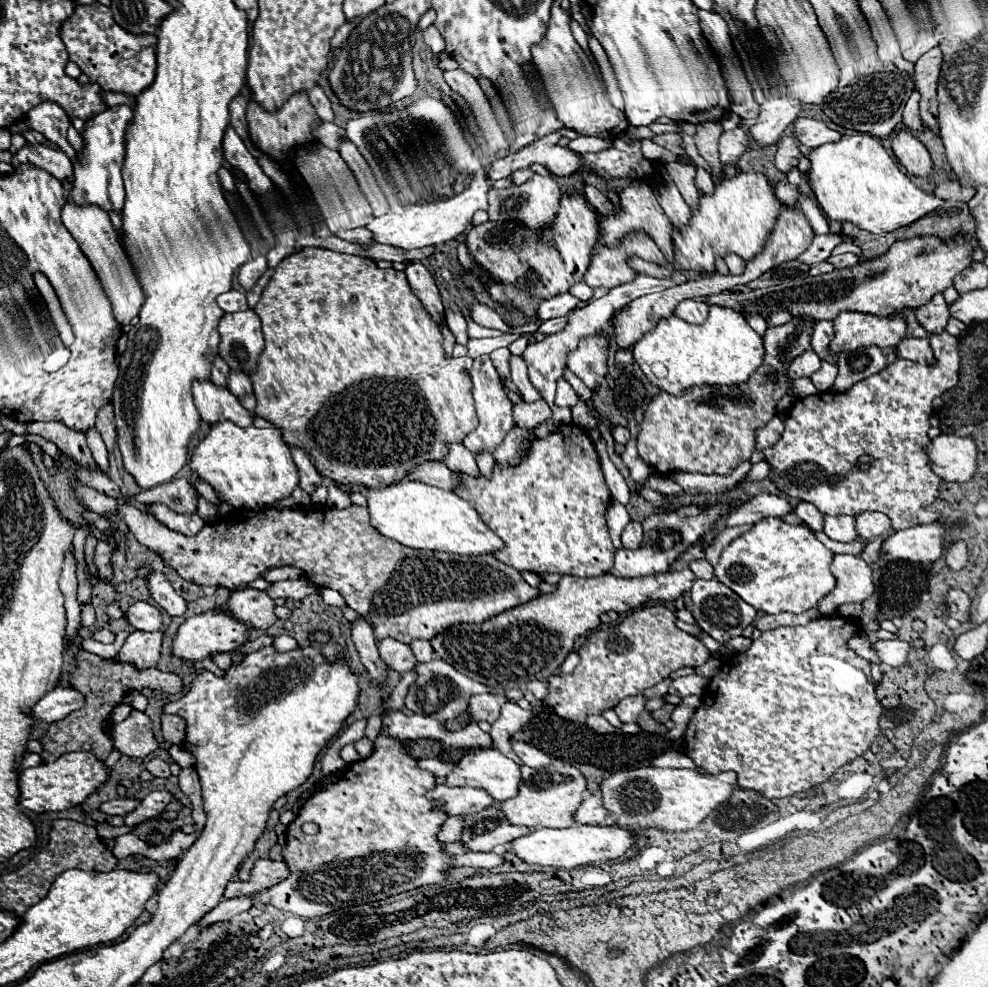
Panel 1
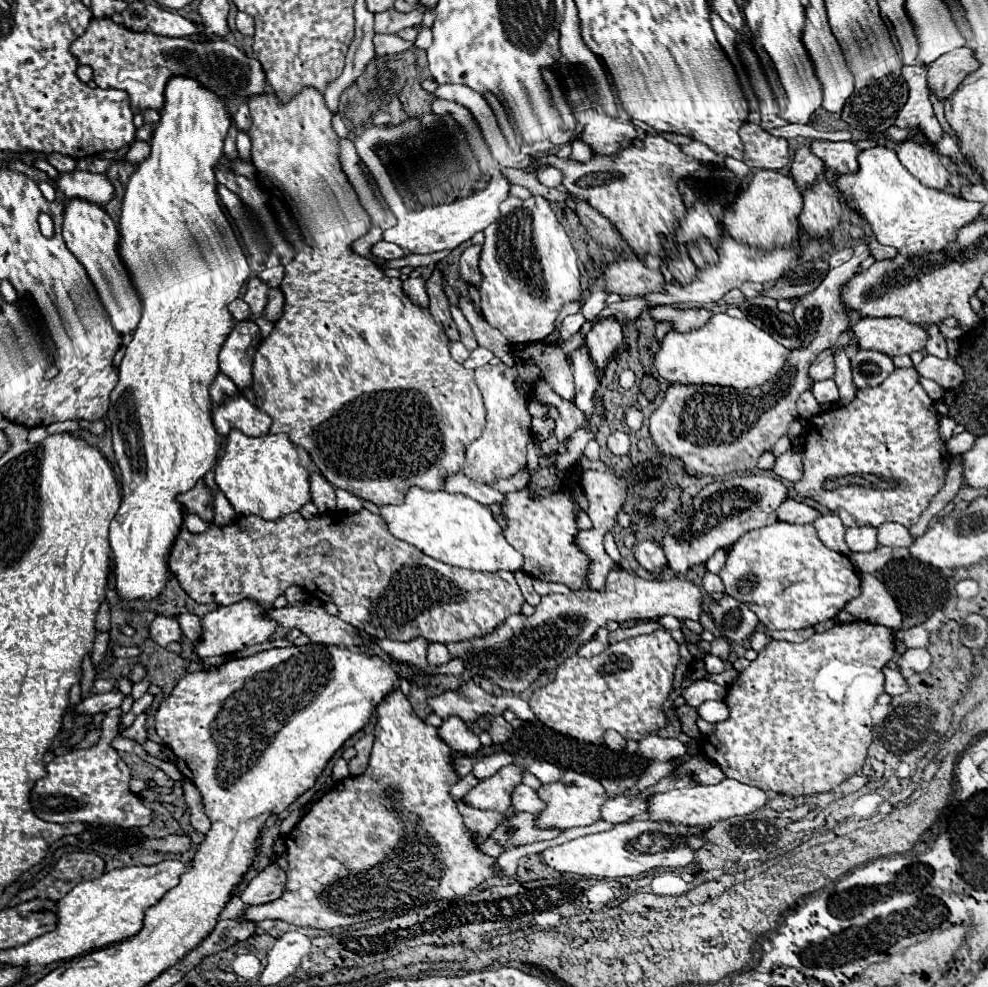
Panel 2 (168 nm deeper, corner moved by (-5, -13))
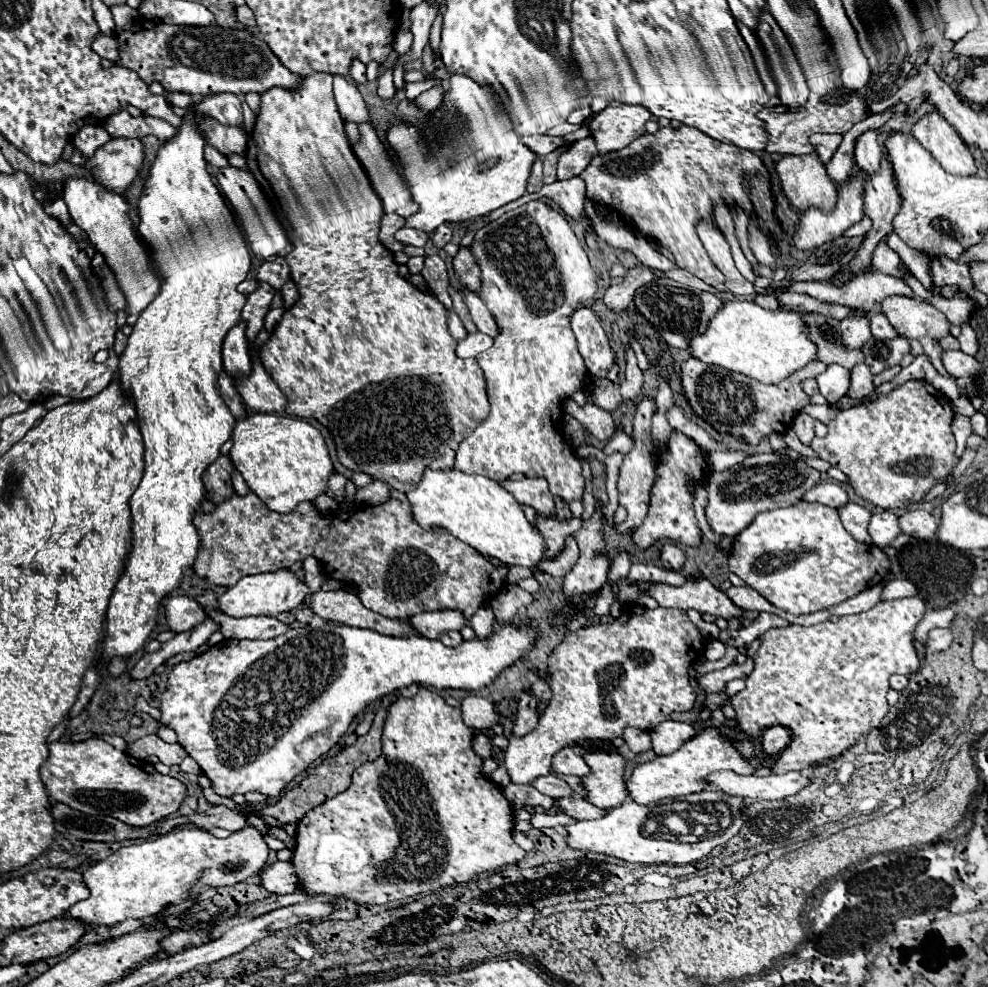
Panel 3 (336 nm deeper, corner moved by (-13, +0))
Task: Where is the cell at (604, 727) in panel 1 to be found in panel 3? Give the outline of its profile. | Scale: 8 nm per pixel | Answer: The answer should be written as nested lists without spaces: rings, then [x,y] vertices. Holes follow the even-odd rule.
[[[627,727],[625,733],[623,733],[623,739],[627,741],[627,745],[629,745],[629,749],[633,753],[643,753],[643,751],[651,749],[651,737],[649,737],[647,731],[639,731],[639,729]]]

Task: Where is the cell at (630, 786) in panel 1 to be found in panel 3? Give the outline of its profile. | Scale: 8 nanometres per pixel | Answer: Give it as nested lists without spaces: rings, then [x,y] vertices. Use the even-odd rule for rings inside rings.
[[[719,771],[711,773],[705,781],[711,785],[713,791],[731,797],[741,797],[747,801],[783,799],[787,795],[795,795],[809,783],[809,779],[797,771],[785,775],[767,775],[767,777],[739,775],[735,771]]]

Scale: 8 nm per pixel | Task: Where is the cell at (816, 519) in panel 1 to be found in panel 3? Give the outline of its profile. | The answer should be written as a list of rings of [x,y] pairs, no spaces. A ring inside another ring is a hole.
[[[849,501],[849,503],[841,505],[841,507],[837,507],[837,513],[841,517],[841,523],[843,523],[845,531],[853,539],[857,539],[861,543],[871,543],[869,533],[867,533],[867,523],[869,523],[869,515],[871,515],[869,509]]]

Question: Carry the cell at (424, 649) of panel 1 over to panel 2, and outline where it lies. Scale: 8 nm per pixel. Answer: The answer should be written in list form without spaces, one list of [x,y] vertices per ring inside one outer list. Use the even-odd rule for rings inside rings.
[[[429,644],[429,652],[427,652],[427,662],[431,668],[447,664],[451,660],[451,654],[447,650],[445,644]]]

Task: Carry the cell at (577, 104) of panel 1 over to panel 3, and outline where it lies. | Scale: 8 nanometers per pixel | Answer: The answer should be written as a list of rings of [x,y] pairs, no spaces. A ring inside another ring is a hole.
[[[623,105],[623,109],[605,107],[591,119],[589,131],[597,143],[597,151],[609,153],[619,151],[641,137],[649,119],[651,113],[641,105]]]

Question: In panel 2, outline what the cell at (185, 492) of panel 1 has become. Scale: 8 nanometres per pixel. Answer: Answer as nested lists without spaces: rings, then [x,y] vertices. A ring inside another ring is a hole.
[[[199,480],[189,492],[179,494],[177,500],[185,506],[187,512],[201,516],[207,524],[213,522],[213,496],[211,496],[211,488],[207,488],[203,480]]]

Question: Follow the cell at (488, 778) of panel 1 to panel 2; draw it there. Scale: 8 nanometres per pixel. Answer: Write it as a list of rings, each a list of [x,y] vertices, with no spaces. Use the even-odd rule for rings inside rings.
[[[519,784],[513,792],[513,808],[517,812],[531,812],[531,814],[539,814],[541,810],[545,810],[545,802],[539,798],[539,794],[525,786],[525,784]]]

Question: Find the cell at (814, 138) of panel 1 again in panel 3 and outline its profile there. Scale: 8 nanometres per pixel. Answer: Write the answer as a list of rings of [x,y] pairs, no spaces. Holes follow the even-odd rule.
[[[865,131],[855,139],[855,163],[867,175],[879,171],[879,163],[883,157],[883,147],[877,131]]]

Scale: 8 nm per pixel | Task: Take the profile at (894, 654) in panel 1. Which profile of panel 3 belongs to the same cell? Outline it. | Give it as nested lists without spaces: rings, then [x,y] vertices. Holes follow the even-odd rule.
[[[933,629],[927,637],[925,649],[927,651],[945,651],[945,649],[949,649],[951,641],[953,641],[951,629]]]

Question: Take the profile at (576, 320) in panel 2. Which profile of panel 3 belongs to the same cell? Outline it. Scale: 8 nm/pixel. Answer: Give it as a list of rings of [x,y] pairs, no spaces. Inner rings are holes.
[[[581,307],[571,315],[571,329],[577,339],[579,353],[585,361],[587,373],[595,379],[607,377],[613,365],[613,351],[601,327],[599,317],[589,307]]]

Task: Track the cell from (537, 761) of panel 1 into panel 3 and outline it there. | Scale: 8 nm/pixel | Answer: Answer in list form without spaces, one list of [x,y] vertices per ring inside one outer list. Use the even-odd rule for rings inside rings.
[[[571,747],[561,749],[555,757],[553,757],[553,765],[551,765],[553,773],[563,773],[563,775],[577,775],[583,777],[589,773],[589,767],[585,765],[583,757],[577,755]]]

